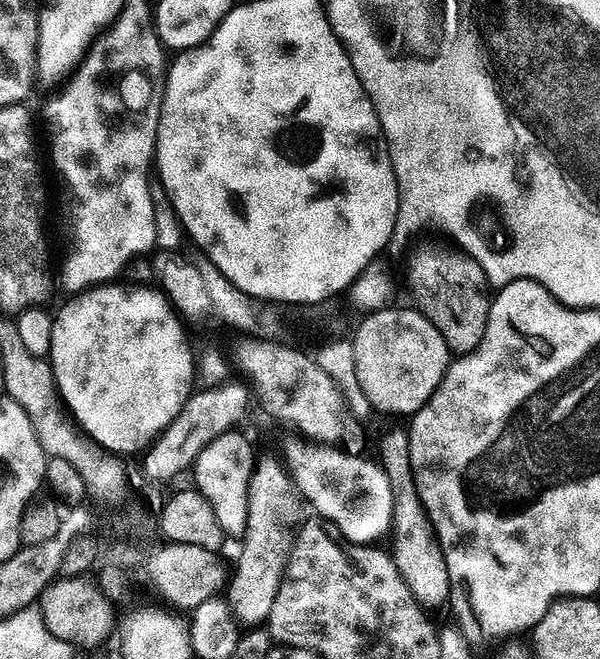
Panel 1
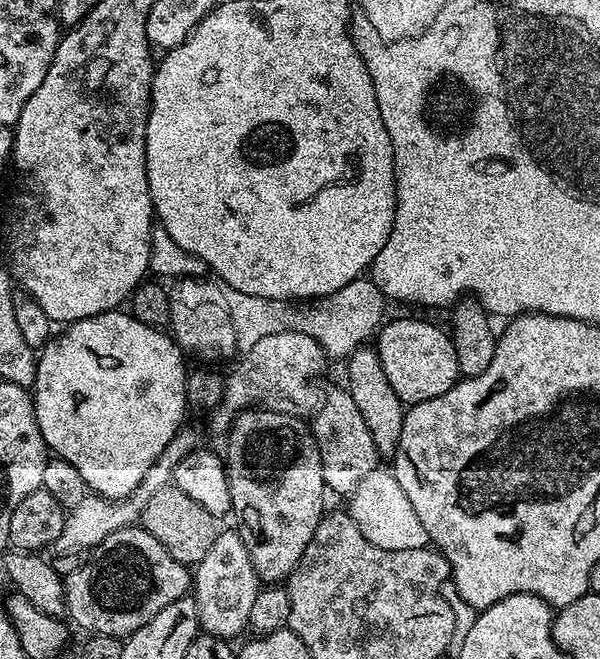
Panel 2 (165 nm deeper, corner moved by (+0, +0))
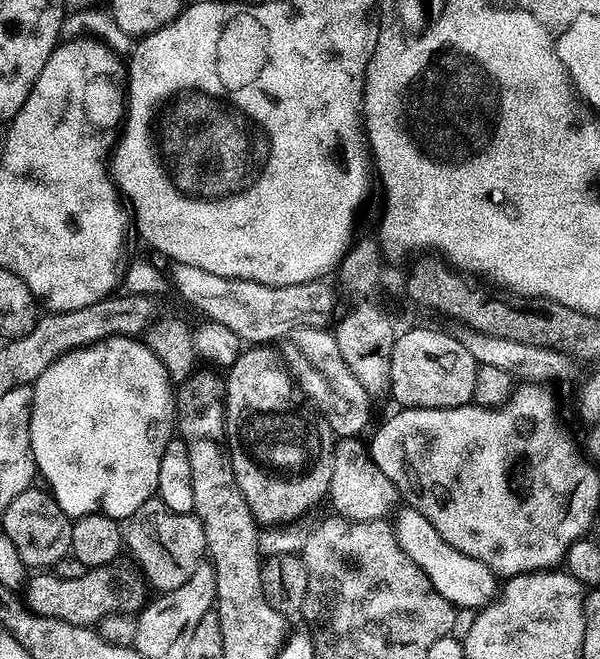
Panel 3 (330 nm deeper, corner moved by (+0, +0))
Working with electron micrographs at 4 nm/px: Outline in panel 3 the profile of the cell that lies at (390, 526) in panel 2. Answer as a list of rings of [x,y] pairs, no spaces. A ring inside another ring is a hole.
[[[397,507],[395,516],[394,527],[398,546],[406,550],[406,555],[420,567],[426,574],[426,578],[430,578],[434,590],[438,590],[438,594],[442,594],[442,598],[446,598],[446,602],[450,602],[453,608],[479,610],[496,599],[498,577],[485,564],[478,562],[478,558],[470,558],[470,554],[462,554],[462,550],[454,550],[454,546],[446,543],[442,534],[438,534],[438,530],[434,530],[434,526],[430,526],[430,522],[422,518],[422,514],[416,508]]]

